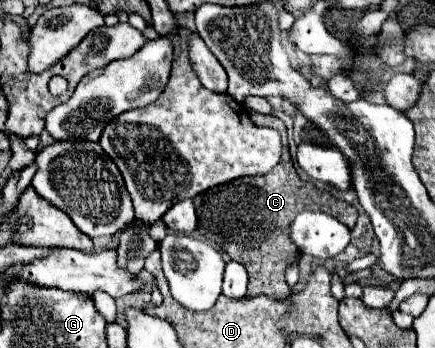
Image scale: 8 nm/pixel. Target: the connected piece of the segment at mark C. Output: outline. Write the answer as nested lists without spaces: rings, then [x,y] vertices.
[[[251,112],[251,120],[257,126],[275,128],[283,138],[283,158],[281,162],[265,176],[249,176],[239,178],[221,186],[215,186],[203,194],[193,198],[197,210],[197,228],[199,232],[217,242],[235,262],[241,262],[249,274],[247,298],[253,296],[269,296],[273,300],[285,300],[291,288],[283,280],[283,272],[287,268],[291,254],[299,254],[297,246],[289,238],[289,226],[295,216],[303,210],[321,210],[335,216],[349,230],[353,230],[357,222],[357,210],[341,198],[335,198],[329,190],[319,190],[311,182],[303,182],[289,156],[287,148],[287,132],[285,124],[275,116],[265,116],[259,112]]]

